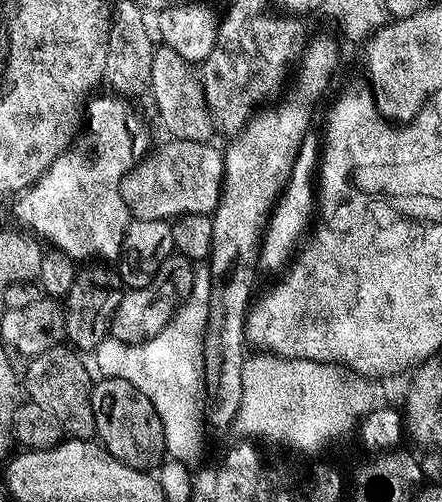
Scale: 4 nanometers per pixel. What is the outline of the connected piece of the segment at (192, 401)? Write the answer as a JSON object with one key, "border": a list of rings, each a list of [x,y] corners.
{"border":[[[194,268],[193,290],[177,309],[177,314],[169,320],[167,327],[159,331],[159,335],[136,347],[110,335],[101,340],[91,353],[101,377],[127,379],[131,387],[139,387],[139,391],[147,395],[163,423],[165,453],[173,456],[170,458],[174,462],[186,467],[196,466],[199,461],[197,407],[203,403],[201,334],[205,328],[212,286],[213,277],[209,274],[208,268]]]}

